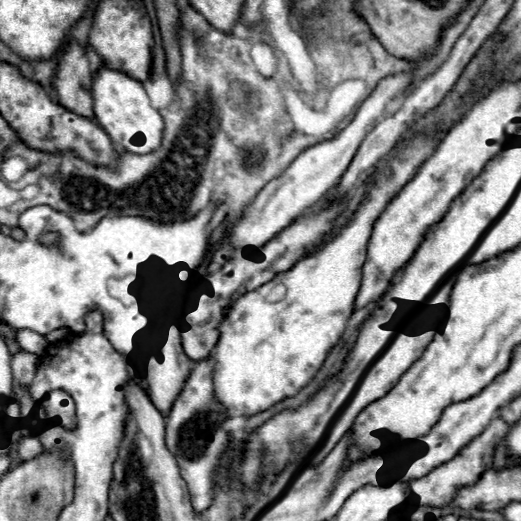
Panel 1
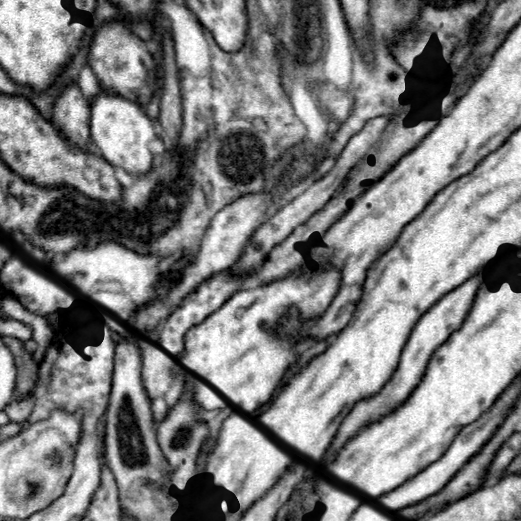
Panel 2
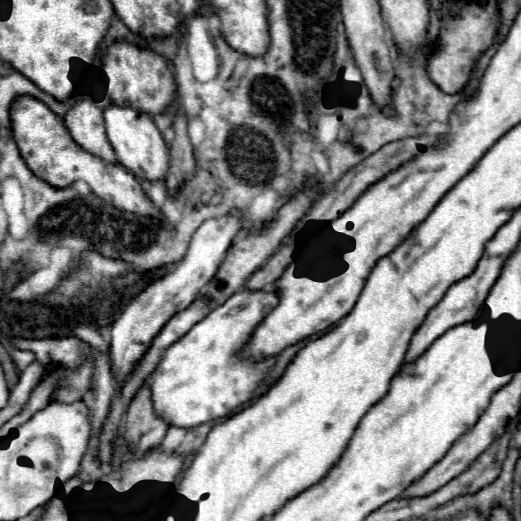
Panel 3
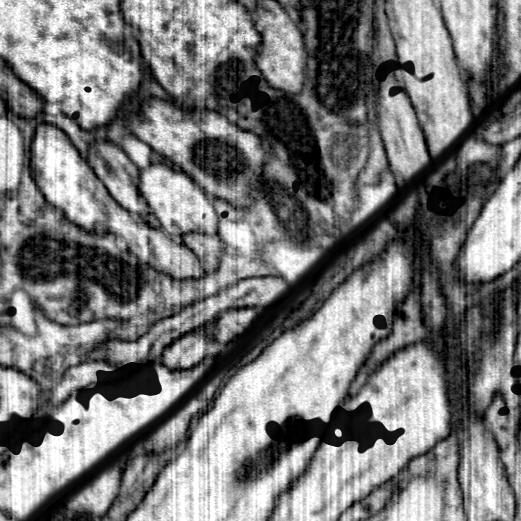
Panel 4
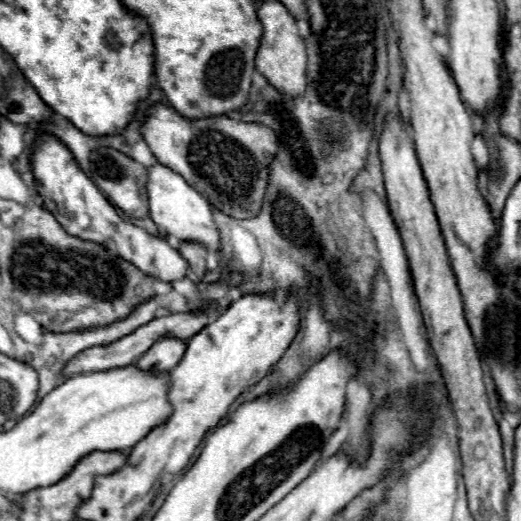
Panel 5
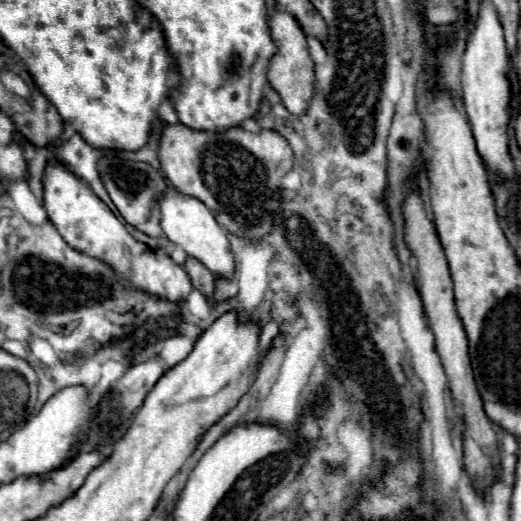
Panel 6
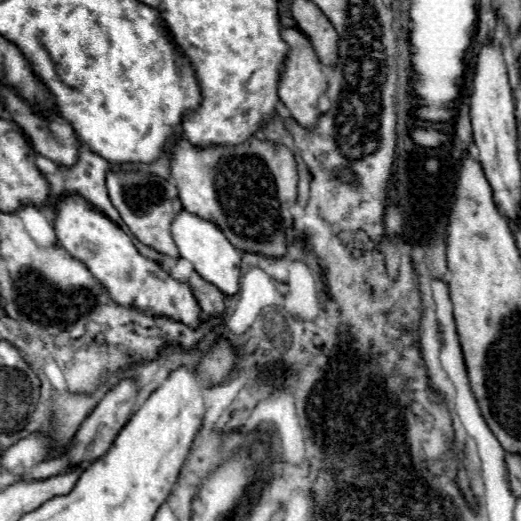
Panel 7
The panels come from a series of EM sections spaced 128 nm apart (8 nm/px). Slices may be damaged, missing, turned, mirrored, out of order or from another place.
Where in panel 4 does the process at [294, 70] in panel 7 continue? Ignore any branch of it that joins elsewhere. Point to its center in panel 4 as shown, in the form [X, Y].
[282, 59]

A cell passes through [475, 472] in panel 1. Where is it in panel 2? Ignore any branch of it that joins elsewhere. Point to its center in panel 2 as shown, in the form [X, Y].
[507, 454]

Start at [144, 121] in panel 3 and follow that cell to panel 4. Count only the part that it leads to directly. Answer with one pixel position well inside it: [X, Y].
[176, 201]

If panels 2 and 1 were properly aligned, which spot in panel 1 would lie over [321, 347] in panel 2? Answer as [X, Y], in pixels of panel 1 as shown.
[338, 341]

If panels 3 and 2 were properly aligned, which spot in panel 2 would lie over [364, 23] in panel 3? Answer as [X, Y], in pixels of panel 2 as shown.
[361, 28]

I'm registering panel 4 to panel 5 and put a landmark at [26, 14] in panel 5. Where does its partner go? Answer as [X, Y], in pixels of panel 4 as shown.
[30, 19]

